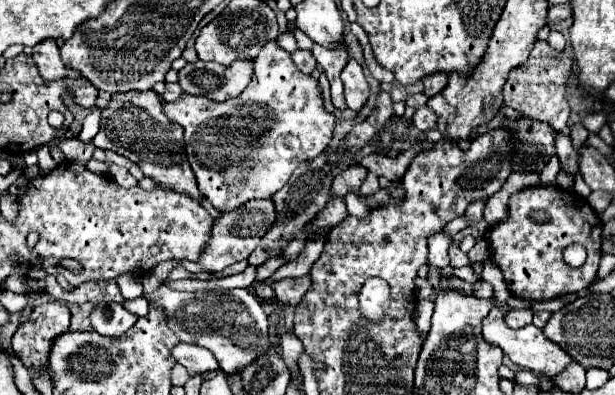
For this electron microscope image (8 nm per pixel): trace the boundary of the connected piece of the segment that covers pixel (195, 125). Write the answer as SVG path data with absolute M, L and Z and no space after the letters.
M277 38L267 42L253 60L253 78L249 86L227 102L213 102L205 96L181 94L177 102L165 102L165 112L185 130L185 152L195 172L199 190L219 212L231 212L253 198L271 198L287 184L291 172L307 160L317 158L329 144L335 128L335 114L323 106L323 92L317 80L299 72L291 54L277 44Z

